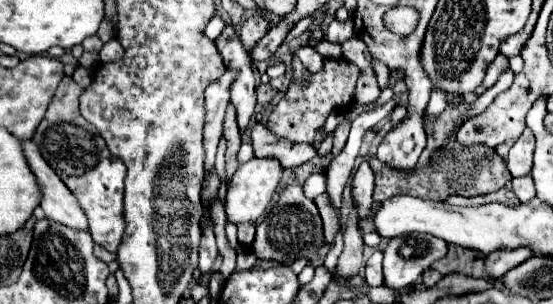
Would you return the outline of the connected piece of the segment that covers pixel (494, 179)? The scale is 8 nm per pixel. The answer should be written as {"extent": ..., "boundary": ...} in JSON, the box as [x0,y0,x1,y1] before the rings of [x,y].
{"extent":[369,142,511,202],"boundary":[[[459,142],[449,143],[433,152],[429,164],[415,172],[395,172],[381,164],[375,156],[369,156],[369,164],[375,172],[375,202],[383,202],[397,194],[411,194],[417,198],[441,198],[445,200],[449,194],[463,194],[463,196],[479,196],[489,194],[505,186],[511,180],[505,160],[495,152],[495,148],[487,148],[485,144],[461,146]]]}

